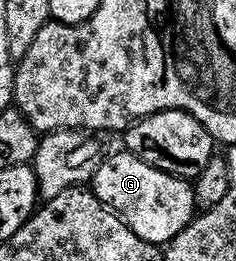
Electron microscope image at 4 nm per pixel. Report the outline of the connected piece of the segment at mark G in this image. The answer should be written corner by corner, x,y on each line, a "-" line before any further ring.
119,149
116,155
108,154
104,158
103,164
95,171
90,186
95,196
116,212
120,219
124,219
129,229
137,233
137,237
156,245
167,244
197,214
195,188
188,180
161,169
153,169
153,165
145,165
145,161
126,149

